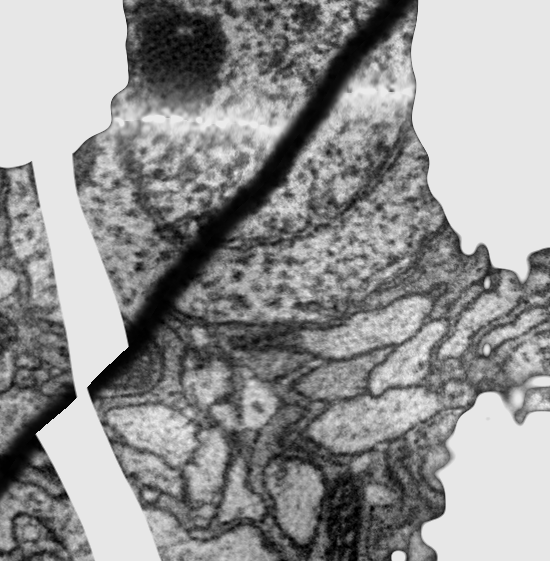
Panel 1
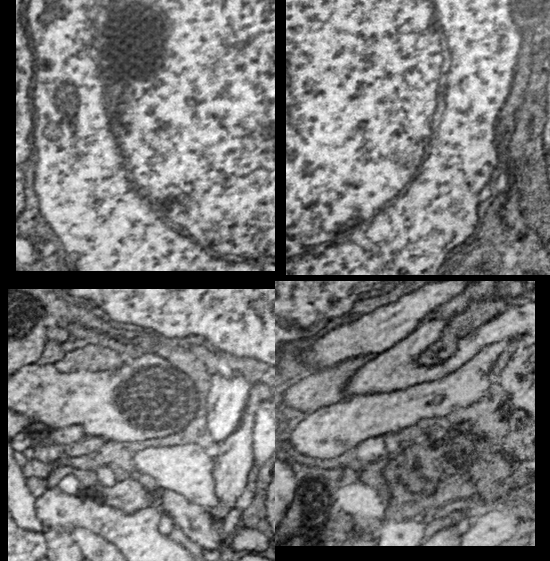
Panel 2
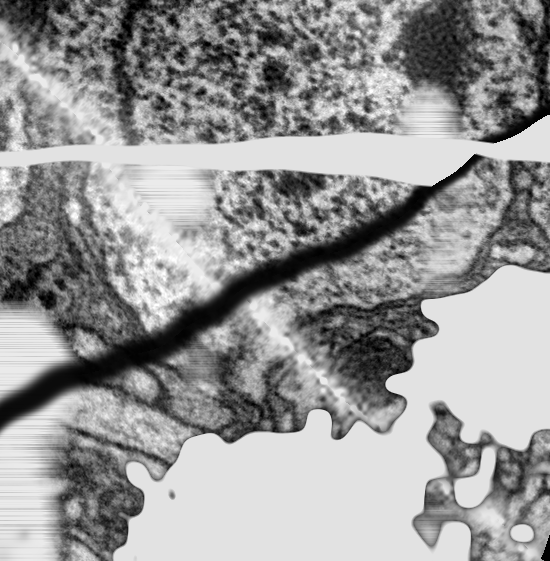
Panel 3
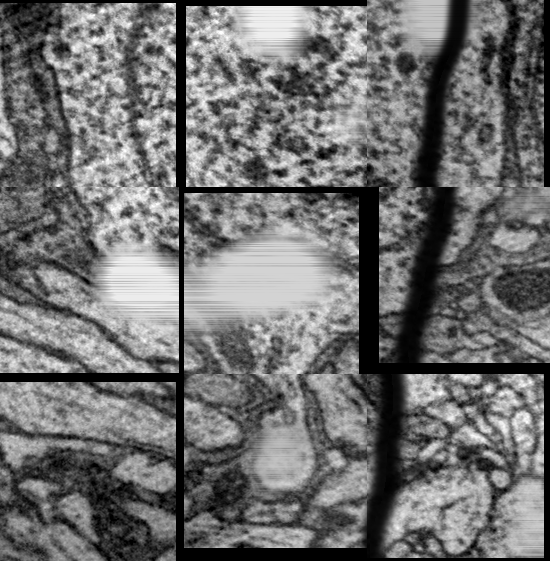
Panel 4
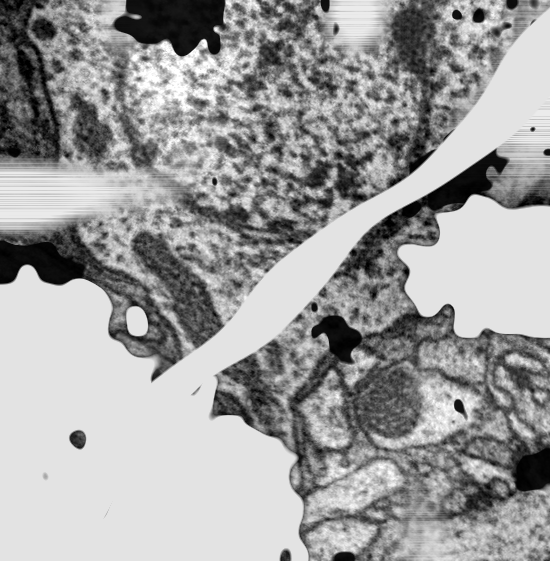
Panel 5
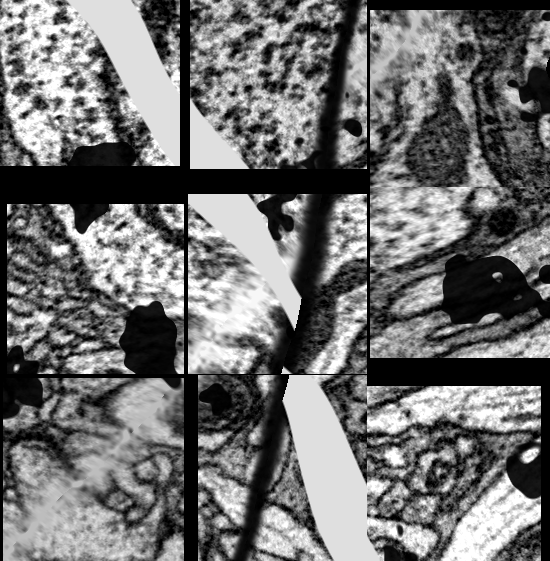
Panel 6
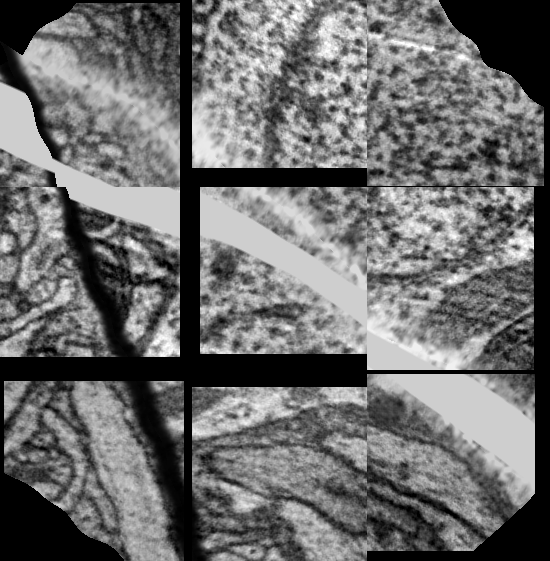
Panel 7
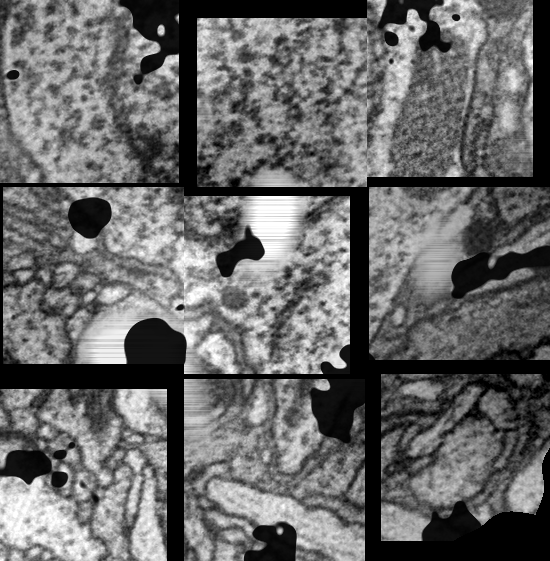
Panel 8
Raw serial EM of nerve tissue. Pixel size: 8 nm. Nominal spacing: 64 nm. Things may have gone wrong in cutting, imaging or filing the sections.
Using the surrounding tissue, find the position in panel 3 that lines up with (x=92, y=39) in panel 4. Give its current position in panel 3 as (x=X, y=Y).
(x=88, y=33)

